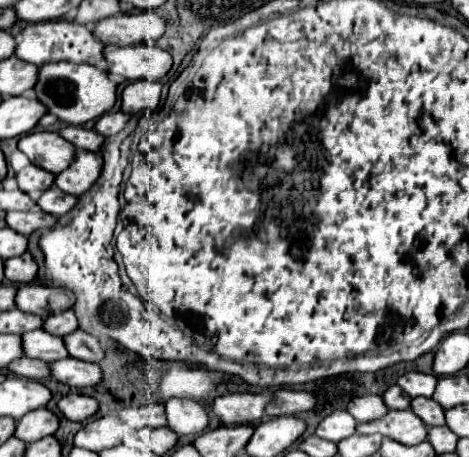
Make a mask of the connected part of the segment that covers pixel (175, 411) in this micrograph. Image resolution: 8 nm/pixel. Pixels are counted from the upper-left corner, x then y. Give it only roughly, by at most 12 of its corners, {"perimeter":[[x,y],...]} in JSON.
{"perimeter":[[169,399],[167,421],[177,435],[201,435],[209,415],[199,403]]}

